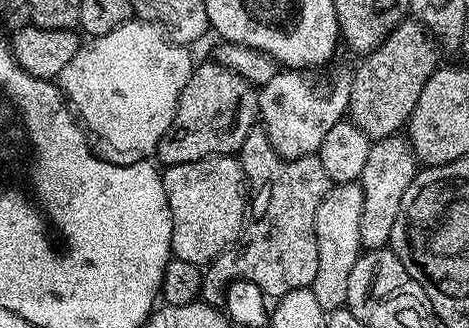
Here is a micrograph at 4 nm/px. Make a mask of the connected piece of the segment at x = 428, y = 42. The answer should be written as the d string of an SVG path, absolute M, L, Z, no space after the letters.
M407 18L402 23L396 25L392 34L376 46L376 50L365 53L358 64L358 69L353 69L350 78L350 107L348 118L354 123L371 142L383 140L389 136L401 133L409 125L412 110L416 110L416 101L420 99L420 90L424 90L424 82L440 66L438 60L439 45L433 36L413 18Z

